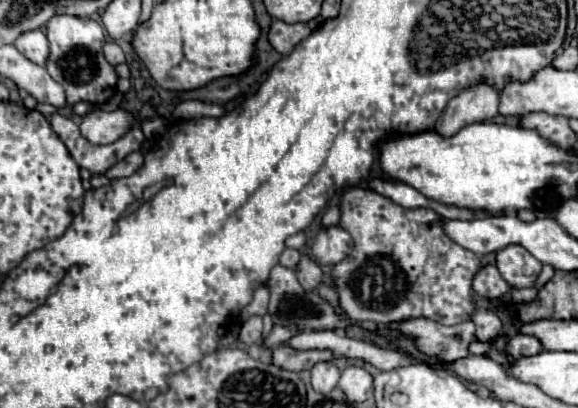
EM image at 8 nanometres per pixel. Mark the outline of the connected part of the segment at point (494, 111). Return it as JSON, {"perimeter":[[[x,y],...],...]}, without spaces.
{"perimeter":[[[482,79],[448,101],[440,119],[436,121],[436,131],[450,137],[470,123],[486,121],[496,115],[498,115],[498,91],[488,81]]]}

